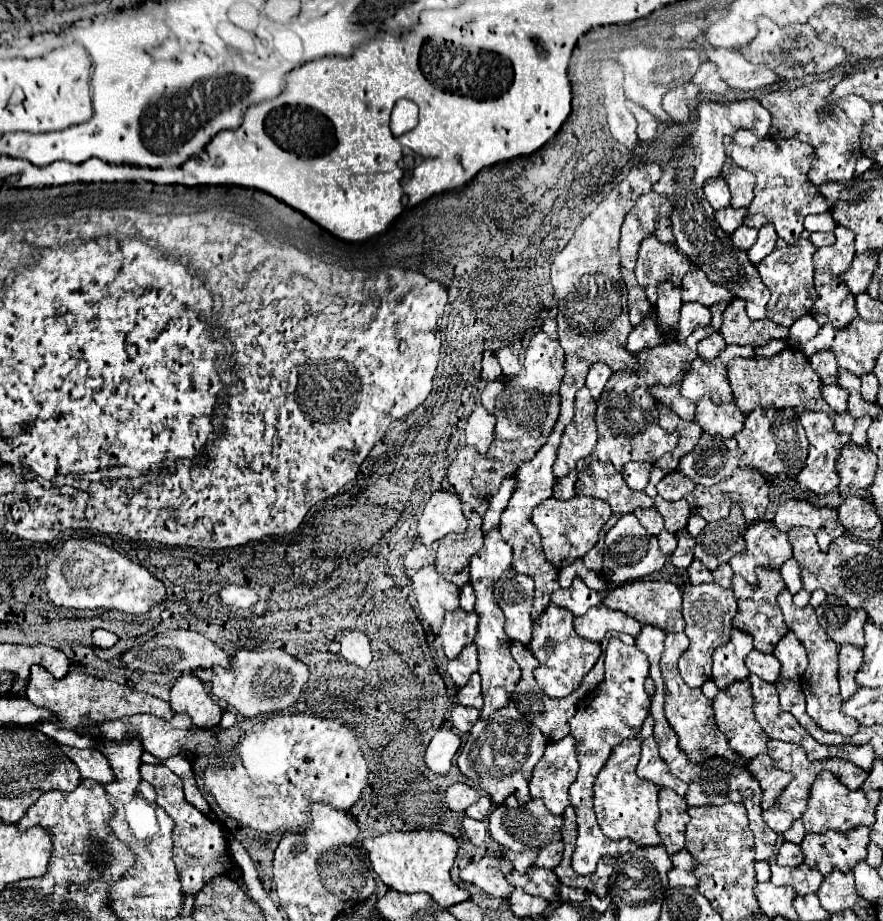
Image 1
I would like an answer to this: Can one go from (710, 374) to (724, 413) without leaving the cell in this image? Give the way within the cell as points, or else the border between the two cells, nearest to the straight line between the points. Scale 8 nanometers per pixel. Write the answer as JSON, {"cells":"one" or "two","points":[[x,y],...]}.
{"cells":"two","points":[[696,403],[703,396],[710,396],[711,400],[718,405],[726,404],[733,401]]}

